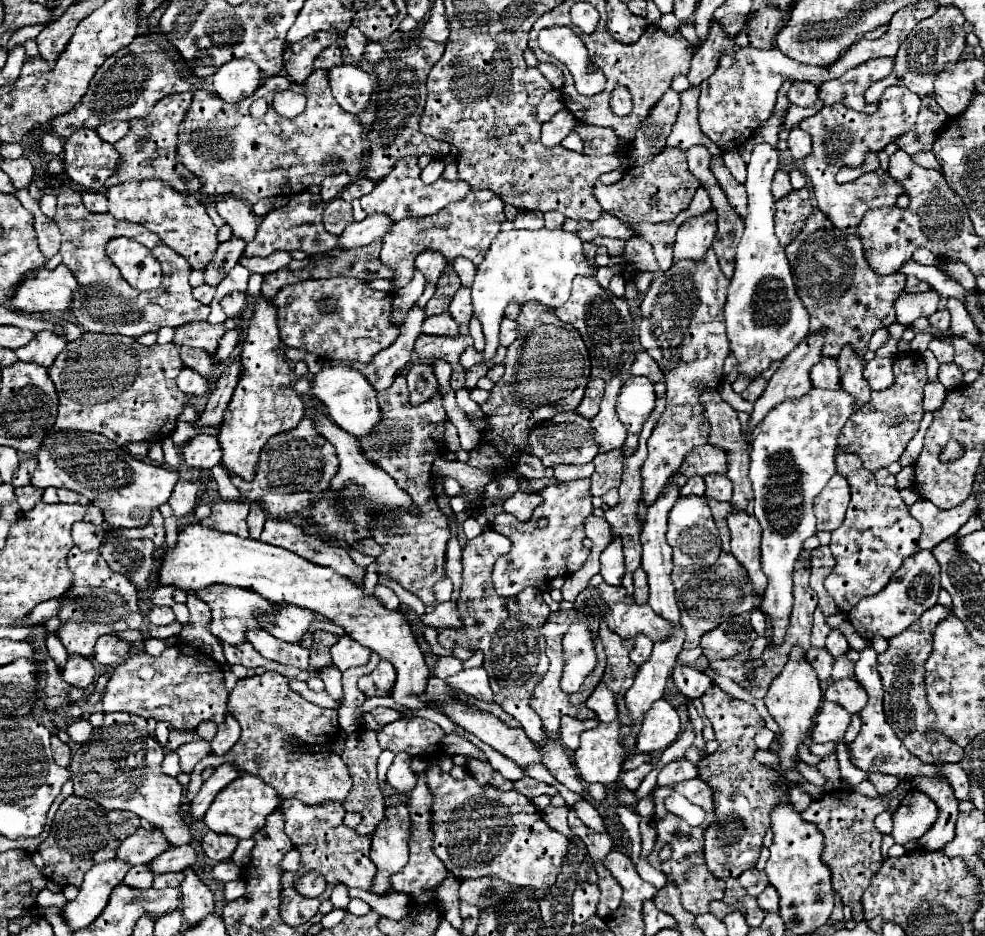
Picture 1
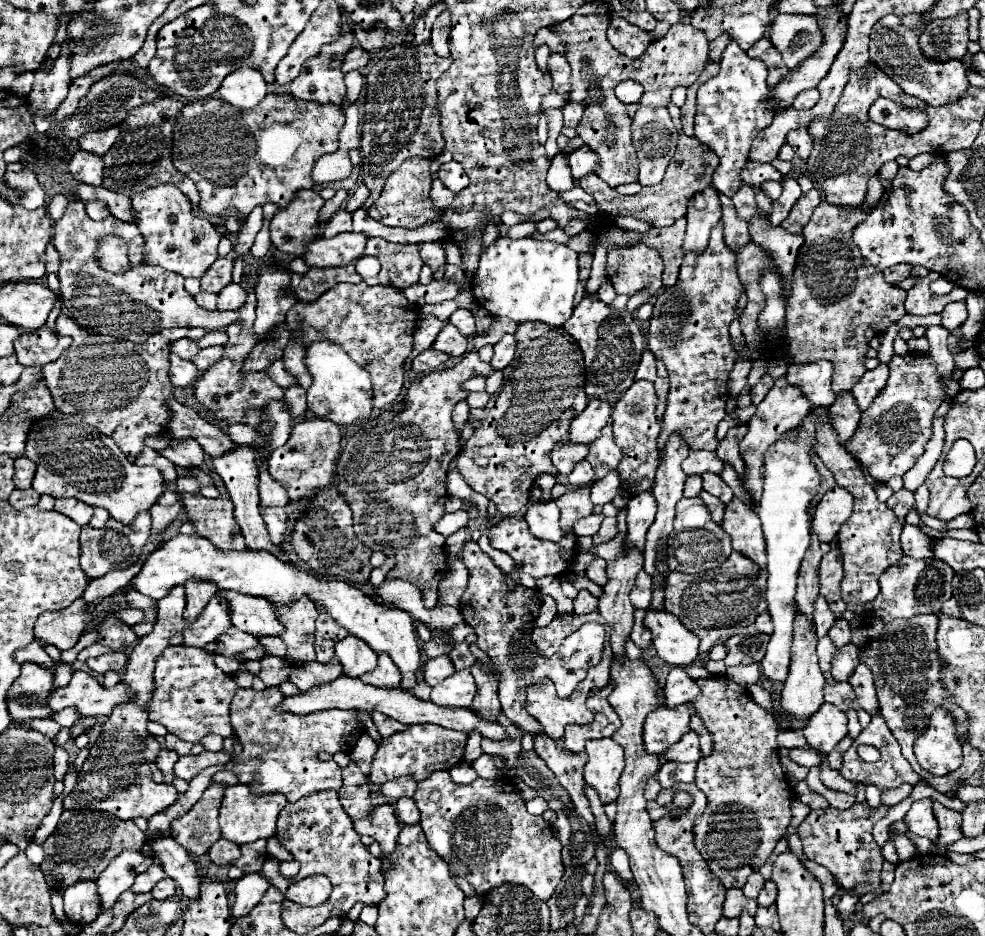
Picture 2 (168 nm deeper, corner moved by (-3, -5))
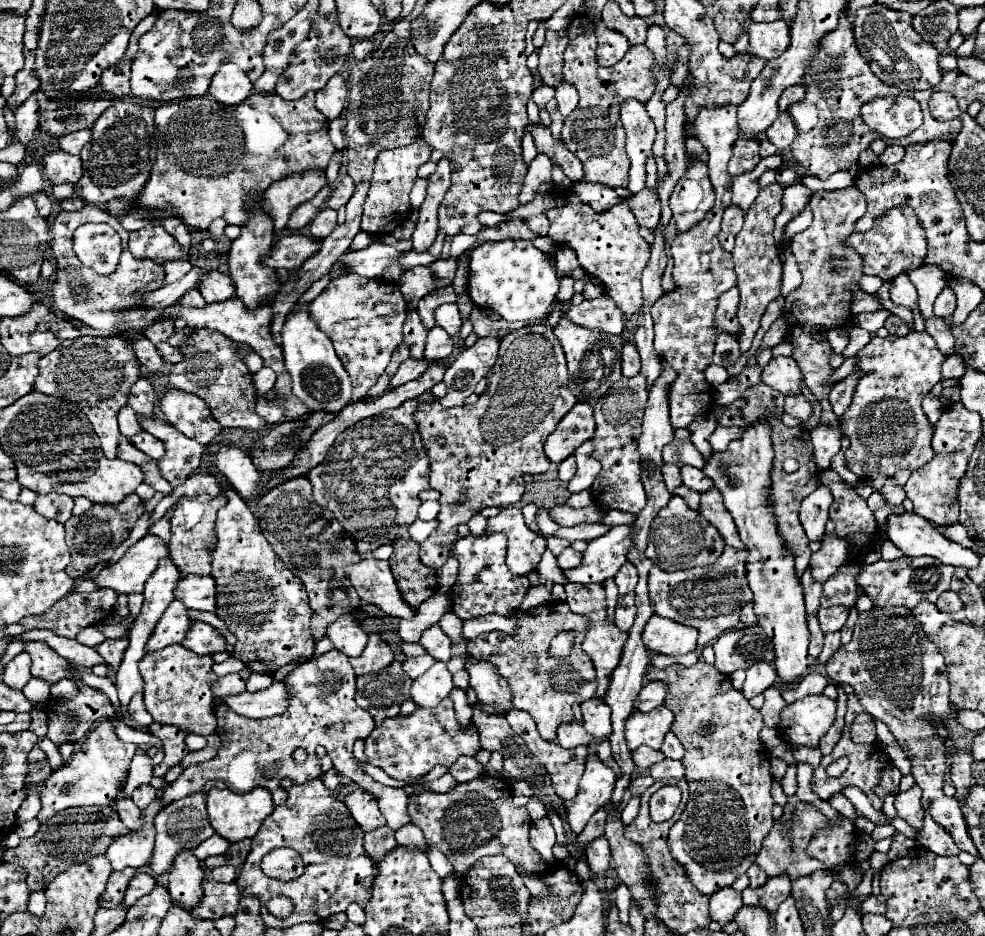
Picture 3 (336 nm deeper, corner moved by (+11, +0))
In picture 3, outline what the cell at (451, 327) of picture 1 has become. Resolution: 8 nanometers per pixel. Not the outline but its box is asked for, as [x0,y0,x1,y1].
[424,327,454,361]

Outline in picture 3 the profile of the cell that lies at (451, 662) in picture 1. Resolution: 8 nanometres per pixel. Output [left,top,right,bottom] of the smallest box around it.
[402,655,434,679]

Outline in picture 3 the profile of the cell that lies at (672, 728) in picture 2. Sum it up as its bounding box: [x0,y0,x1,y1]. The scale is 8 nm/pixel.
[626,705,674,751]

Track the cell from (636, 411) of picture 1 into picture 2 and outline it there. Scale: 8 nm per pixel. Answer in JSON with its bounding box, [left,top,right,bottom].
[612,380,662,496]

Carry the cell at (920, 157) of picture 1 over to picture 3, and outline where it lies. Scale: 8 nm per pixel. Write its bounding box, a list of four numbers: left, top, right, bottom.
[880,145,904,165]

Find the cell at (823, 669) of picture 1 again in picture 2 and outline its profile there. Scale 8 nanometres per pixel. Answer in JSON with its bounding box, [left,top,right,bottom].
[818,636,836,672]

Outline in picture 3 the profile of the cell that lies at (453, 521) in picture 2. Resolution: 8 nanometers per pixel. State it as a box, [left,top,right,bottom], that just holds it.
[410,519,438,543]

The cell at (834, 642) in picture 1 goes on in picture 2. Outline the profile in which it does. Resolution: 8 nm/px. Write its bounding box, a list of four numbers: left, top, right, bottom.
[828,620,852,648]

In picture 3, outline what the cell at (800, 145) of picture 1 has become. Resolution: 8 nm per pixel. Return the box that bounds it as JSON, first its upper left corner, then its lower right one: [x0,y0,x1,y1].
[766,111,798,149]

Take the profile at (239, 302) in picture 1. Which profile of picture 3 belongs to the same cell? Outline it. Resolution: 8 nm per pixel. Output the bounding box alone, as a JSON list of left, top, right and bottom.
[198,271,234,303]

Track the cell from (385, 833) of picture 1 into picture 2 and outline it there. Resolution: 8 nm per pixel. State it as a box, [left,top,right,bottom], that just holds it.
[354,804,400,856]

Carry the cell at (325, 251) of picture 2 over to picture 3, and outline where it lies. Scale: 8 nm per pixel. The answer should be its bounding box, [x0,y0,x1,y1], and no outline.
[262,235,322,271]

